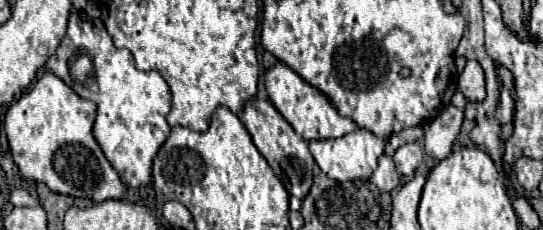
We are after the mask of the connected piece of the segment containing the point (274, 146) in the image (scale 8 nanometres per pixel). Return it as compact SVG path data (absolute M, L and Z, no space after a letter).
M249 98L243 106L241 112L241 122L247 128L247 132L251 134L257 150L265 156L265 160L269 162L269 166L273 168L273 172L277 174L277 178L281 178L287 186L287 192L291 196L303 198L313 182L313 174L311 174L311 152L307 148L307 142L295 134L295 130L291 128L291 124L277 112L277 108L269 102L269 100L259 100L259 98Z

